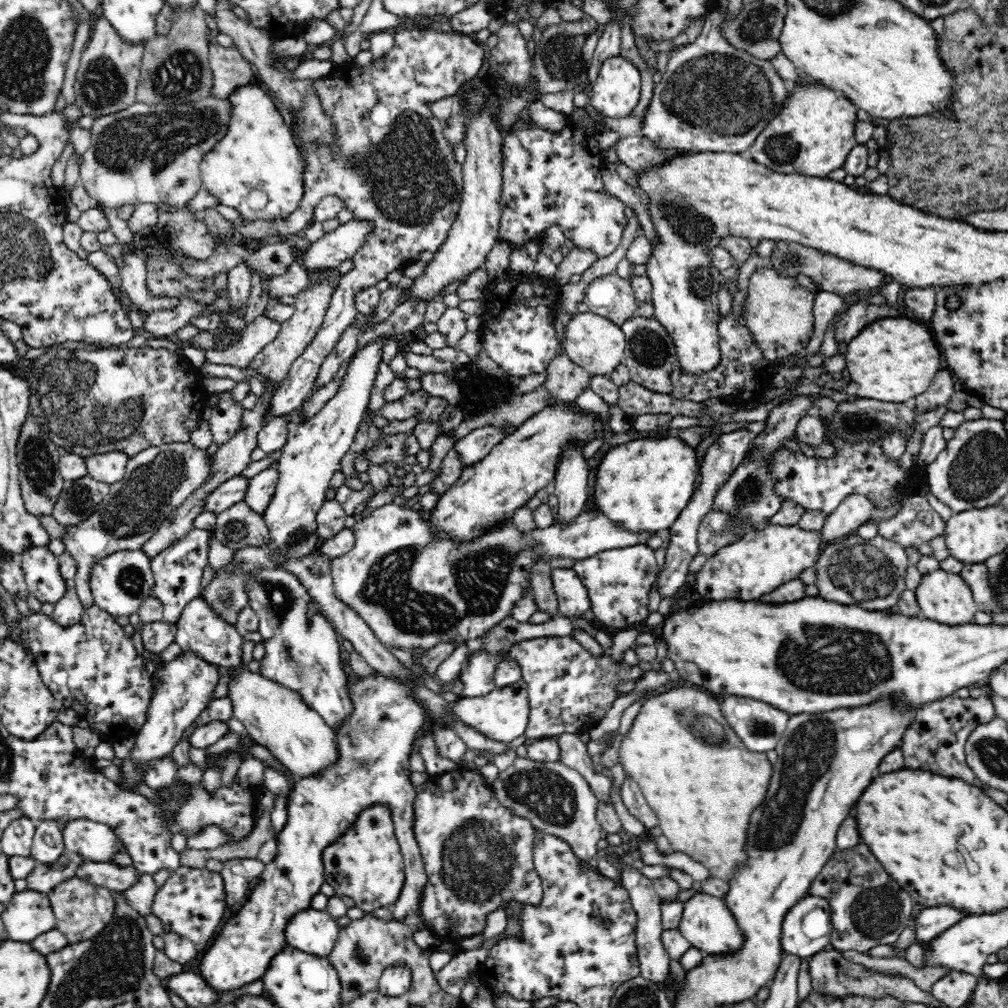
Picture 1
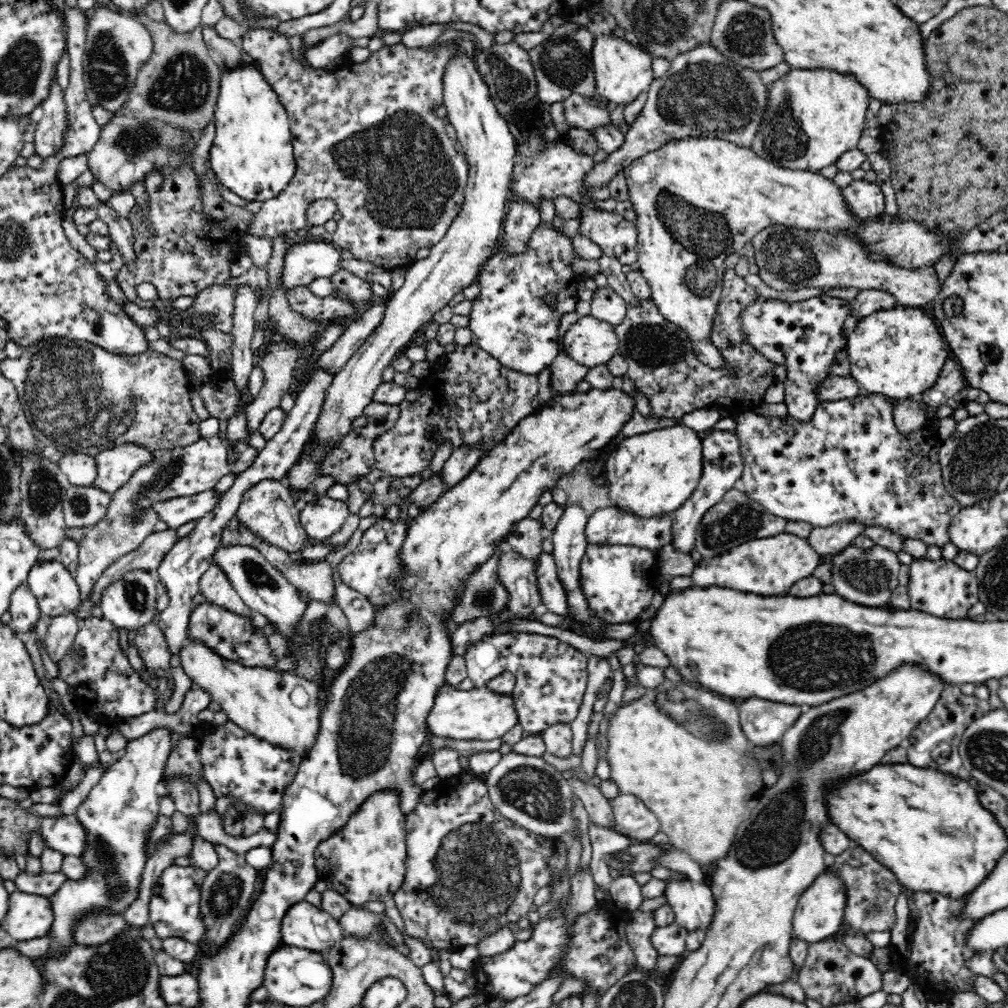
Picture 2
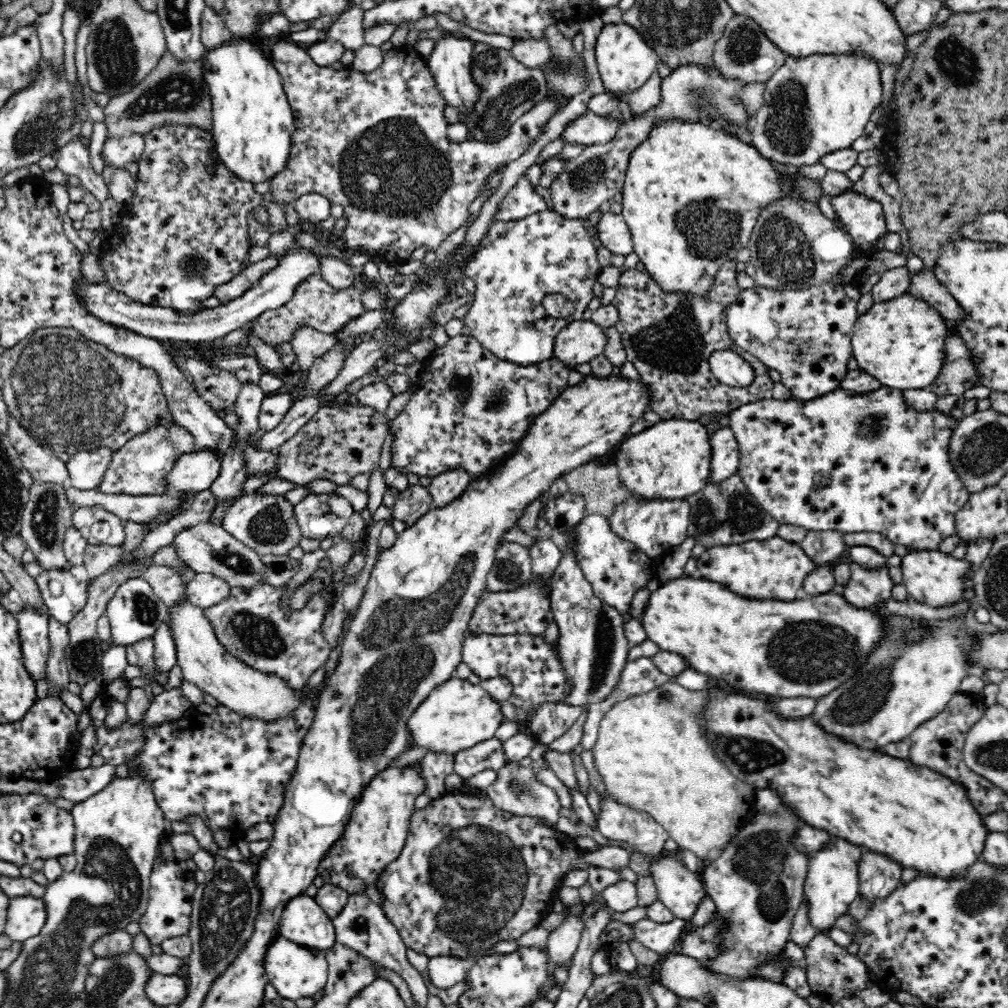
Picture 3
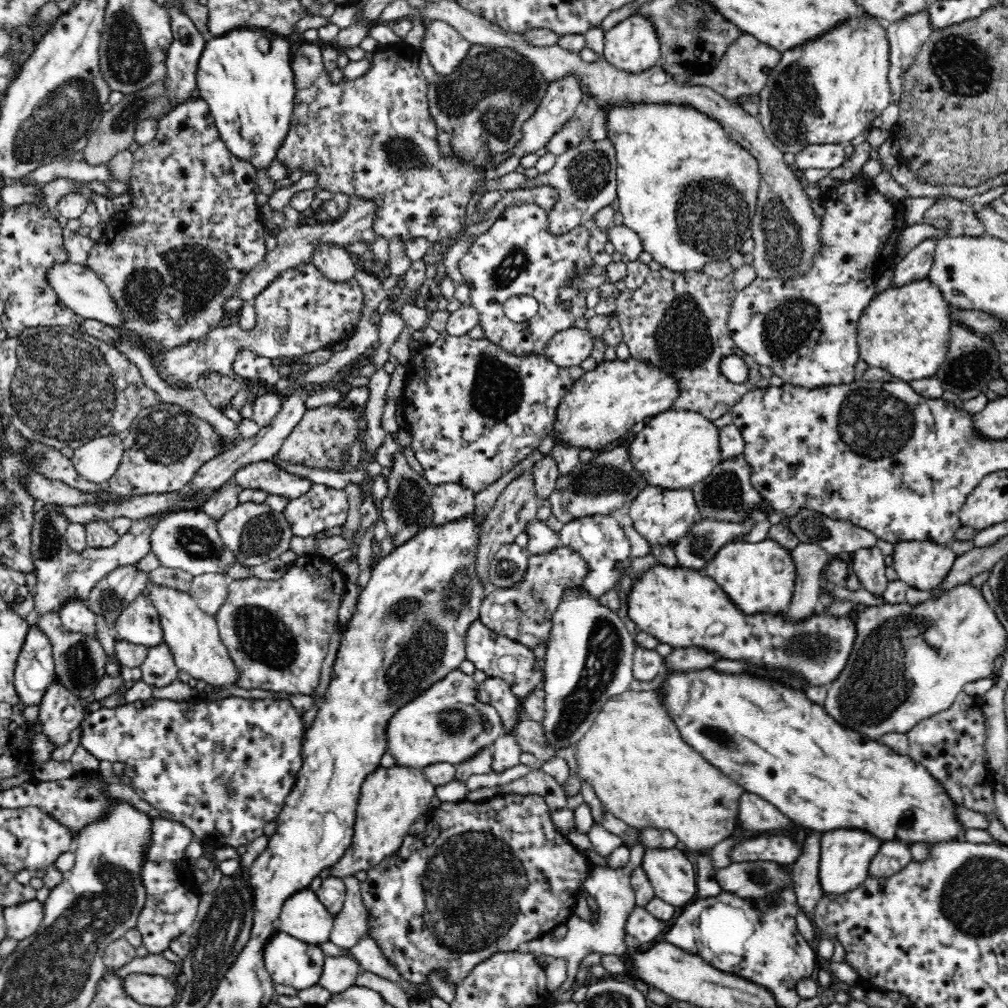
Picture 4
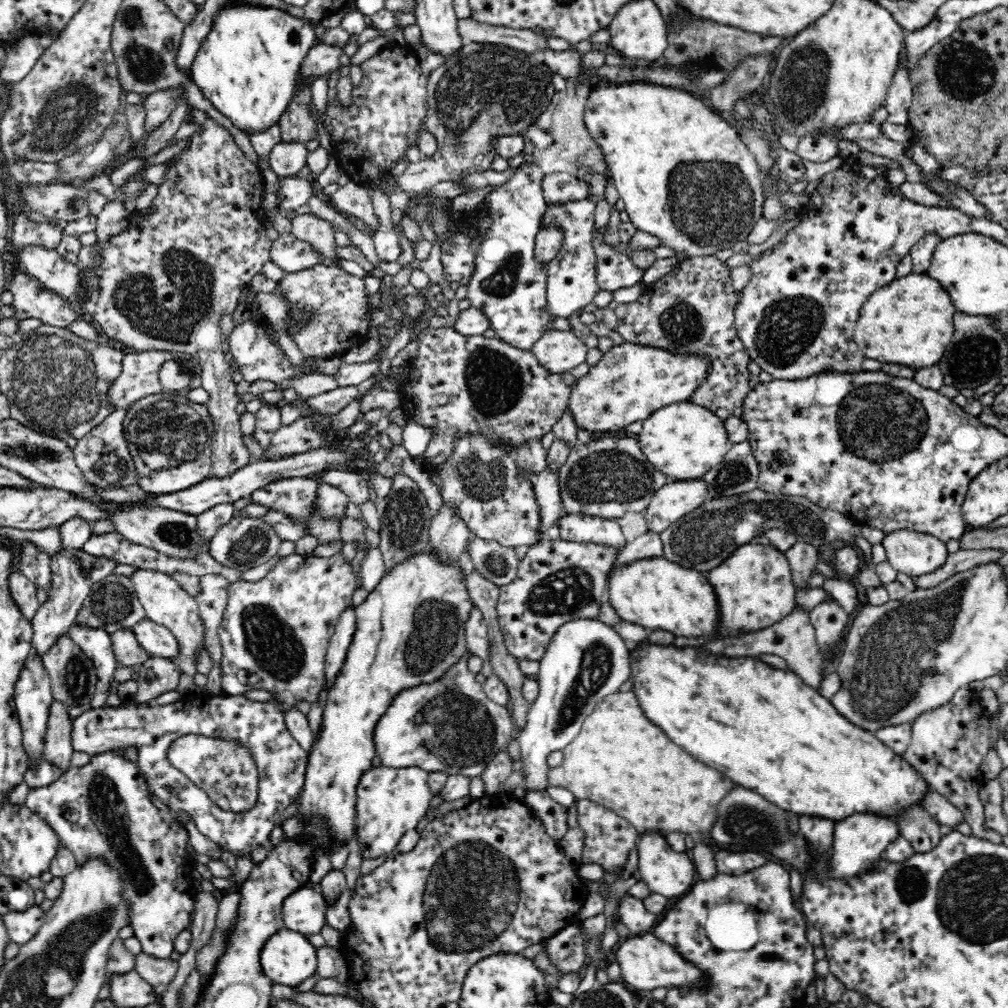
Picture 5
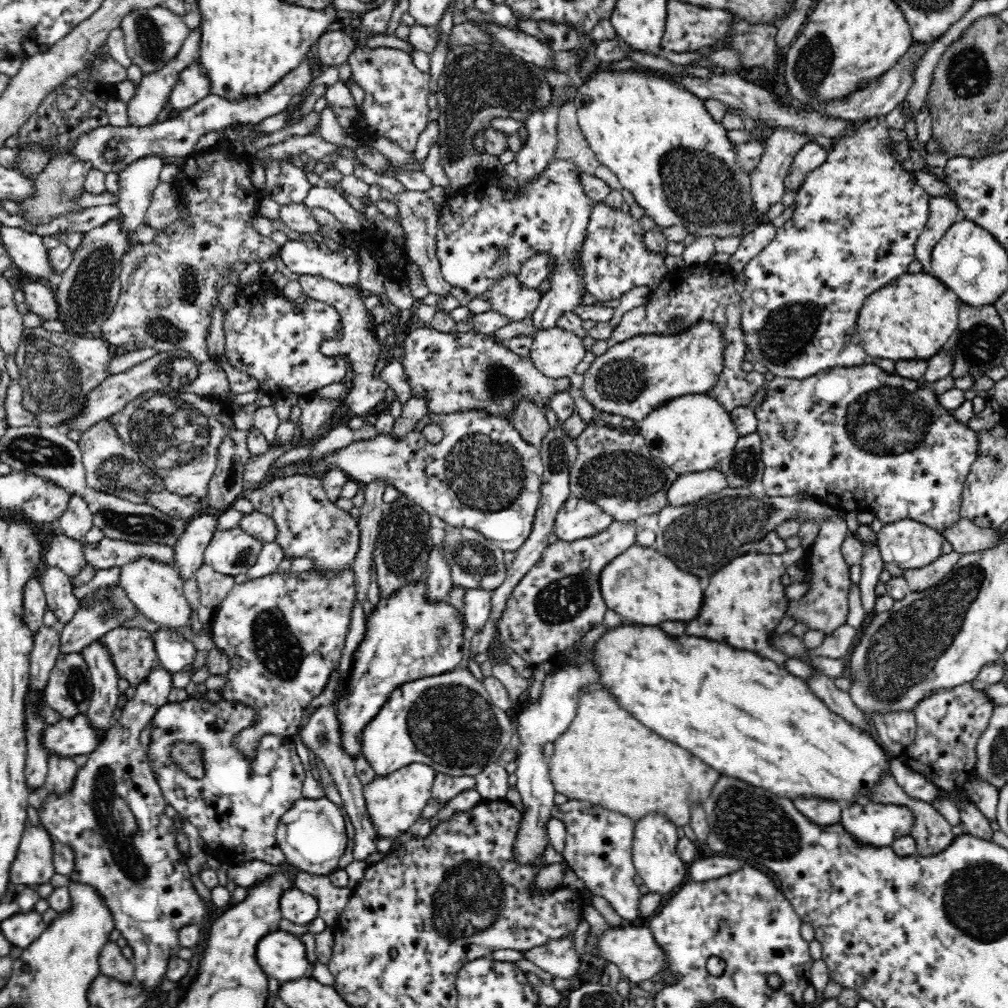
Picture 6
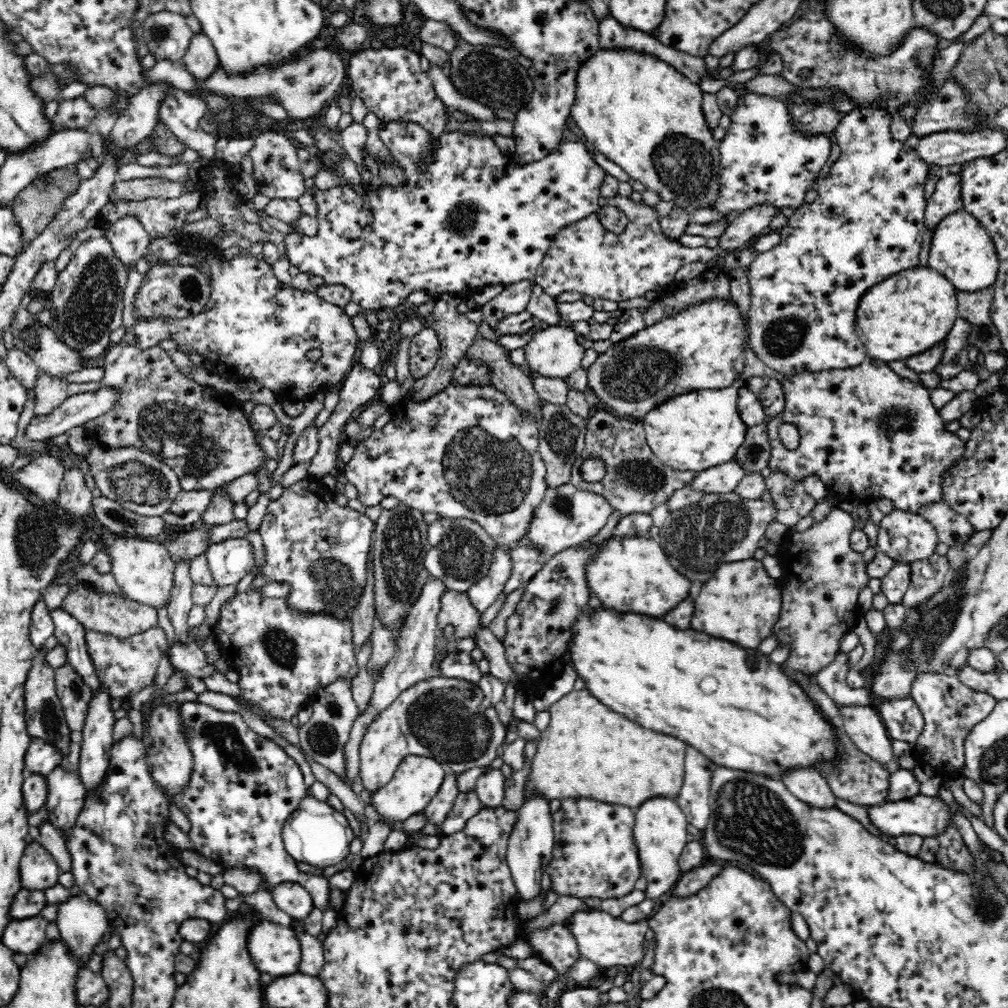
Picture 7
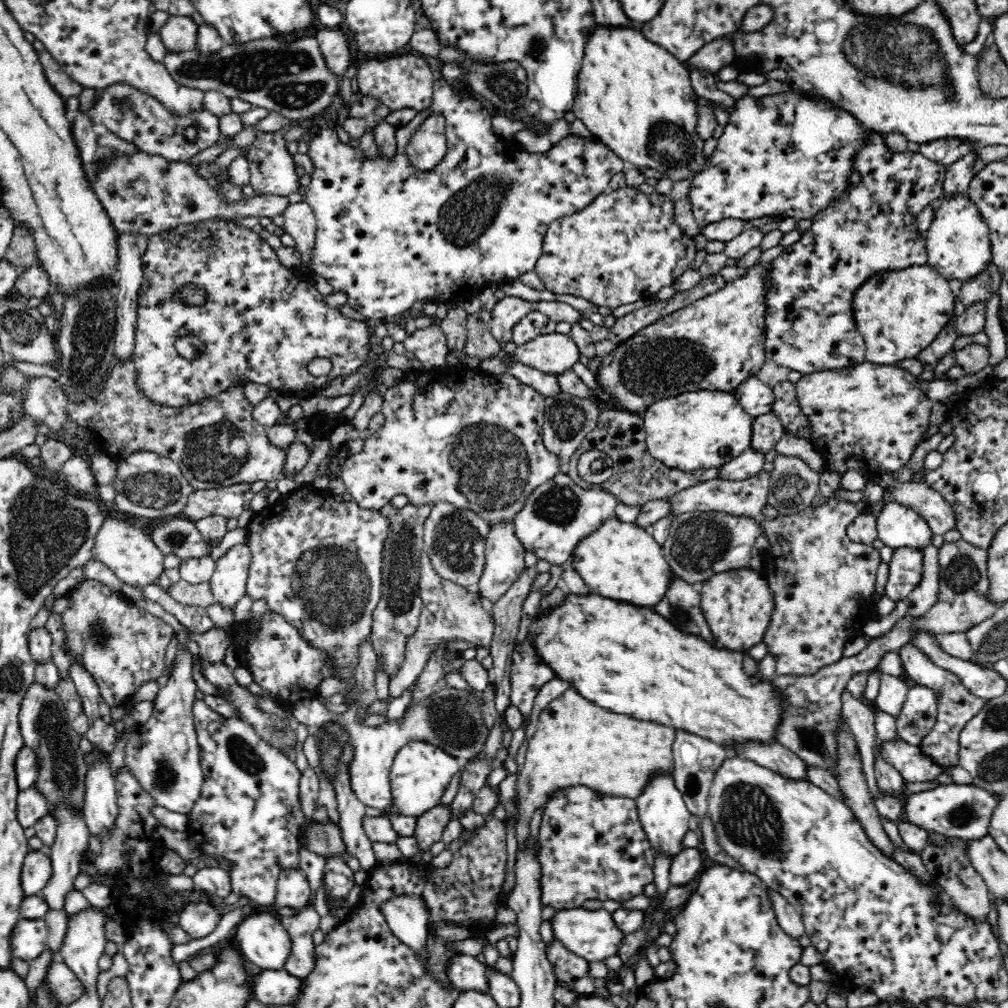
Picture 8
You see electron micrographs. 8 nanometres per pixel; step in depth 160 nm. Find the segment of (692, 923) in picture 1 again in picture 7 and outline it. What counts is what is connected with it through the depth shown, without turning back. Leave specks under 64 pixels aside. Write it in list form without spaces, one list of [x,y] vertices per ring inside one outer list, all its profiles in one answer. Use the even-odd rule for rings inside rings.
[[[656,797],[646,799],[635,811],[634,842],[638,849],[640,871],[646,879],[645,895],[658,901],[659,896],[673,890],[678,879],[683,875],[679,867],[679,856],[684,845],[690,840],[686,831],[688,821],[677,801],[670,798]]]

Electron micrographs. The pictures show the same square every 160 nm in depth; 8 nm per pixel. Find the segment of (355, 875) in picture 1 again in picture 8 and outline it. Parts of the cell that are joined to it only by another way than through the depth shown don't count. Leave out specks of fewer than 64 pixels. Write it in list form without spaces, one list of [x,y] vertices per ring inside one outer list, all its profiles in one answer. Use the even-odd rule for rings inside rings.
[[[410,741],[403,746],[394,757],[390,776],[390,793],[392,802],[383,812],[384,815],[404,815],[419,817],[430,808],[440,803],[440,798],[452,776],[460,771],[458,759],[446,754],[444,749],[434,747],[424,741]]]

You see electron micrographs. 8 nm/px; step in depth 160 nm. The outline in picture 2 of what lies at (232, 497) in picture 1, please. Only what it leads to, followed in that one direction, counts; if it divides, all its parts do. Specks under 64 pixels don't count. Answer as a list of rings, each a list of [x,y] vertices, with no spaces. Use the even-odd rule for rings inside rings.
[[[216,488],[209,489],[200,494],[158,502],[152,509],[160,515],[160,520],[166,522],[168,527],[178,529],[187,522],[198,521],[212,513],[218,502],[224,498],[224,494],[226,493],[218,493]]]

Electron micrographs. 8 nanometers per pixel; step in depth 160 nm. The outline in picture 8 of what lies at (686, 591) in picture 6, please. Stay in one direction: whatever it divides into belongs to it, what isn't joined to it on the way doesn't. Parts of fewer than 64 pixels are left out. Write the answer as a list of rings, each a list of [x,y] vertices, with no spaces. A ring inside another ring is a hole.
[[[615,518],[606,520],[594,534],[582,539],[578,546],[575,546],[570,559],[573,569],[590,588],[590,593],[631,605],[650,606],[653,609],[653,606],[664,600],[664,596],[668,594],[668,590],[672,586],[671,582],[674,580],[674,574],[663,555],[662,546],[653,538],[650,530],[645,531],[634,523],[620,522]]]

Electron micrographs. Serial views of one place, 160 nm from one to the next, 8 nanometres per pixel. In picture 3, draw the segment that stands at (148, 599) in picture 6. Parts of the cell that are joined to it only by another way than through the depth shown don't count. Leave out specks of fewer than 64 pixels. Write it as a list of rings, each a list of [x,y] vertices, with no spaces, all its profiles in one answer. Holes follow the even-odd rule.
[[[175,603],[169,608],[173,639],[177,650],[177,664],[183,679],[196,684],[204,693],[210,694],[220,705],[250,719],[273,723],[291,717],[311,695],[290,688],[279,676],[254,670],[232,656],[216,638],[214,627],[204,615],[204,609],[190,603]]]

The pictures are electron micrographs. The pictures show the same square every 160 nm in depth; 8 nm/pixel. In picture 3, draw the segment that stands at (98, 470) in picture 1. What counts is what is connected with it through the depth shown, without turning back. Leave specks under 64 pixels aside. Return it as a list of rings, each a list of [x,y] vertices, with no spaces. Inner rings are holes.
[[[180,425],[170,429],[156,427],[137,434],[126,441],[124,446],[113,451],[112,459],[97,489],[104,494],[160,495],[165,493],[165,477],[173,470],[175,460],[183,453],[196,448],[193,436]]]

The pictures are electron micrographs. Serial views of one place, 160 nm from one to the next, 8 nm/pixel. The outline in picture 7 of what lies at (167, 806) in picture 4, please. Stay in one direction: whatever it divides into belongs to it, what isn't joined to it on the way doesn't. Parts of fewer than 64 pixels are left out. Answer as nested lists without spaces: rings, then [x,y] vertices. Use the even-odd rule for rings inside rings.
[[[197,700],[180,704],[178,711],[182,719],[183,736],[192,751],[192,770],[188,784],[173,795],[173,804],[190,821],[191,829],[188,834],[194,851],[228,869],[234,866],[255,868],[263,874],[266,889],[271,890],[282,882],[296,882],[311,894],[315,908],[322,912],[334,909],[330,899],[334,888],[330,879],[307,872],[286,852],[282,842],[282,824],[307,794],[298,764],[274,740],[253,732],[238,712],[216,710]],[[32,737],[25,756],[25,772],[42,774],[46,777],[56,766],[61,766],[64,760],[66,760],[65,752],[57,746],[46,743],[44,739]]]

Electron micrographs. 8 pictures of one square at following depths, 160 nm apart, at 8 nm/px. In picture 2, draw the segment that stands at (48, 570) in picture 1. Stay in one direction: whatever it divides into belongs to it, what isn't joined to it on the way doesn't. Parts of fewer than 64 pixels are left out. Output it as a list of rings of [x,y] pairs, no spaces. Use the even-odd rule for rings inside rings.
[[[36,560],[26,583],[48,619],[79,608],[80,590],[69,570],[57,560]]]

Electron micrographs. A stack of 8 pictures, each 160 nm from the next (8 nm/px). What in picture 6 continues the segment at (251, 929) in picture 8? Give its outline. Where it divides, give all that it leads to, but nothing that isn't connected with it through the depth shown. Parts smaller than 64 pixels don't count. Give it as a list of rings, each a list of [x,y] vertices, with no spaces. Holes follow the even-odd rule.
[[[282,929],[264,936],[256,950],[262,971],[280,983],[308,976],[311,964],[306,955],[307,949],[301,938]]]

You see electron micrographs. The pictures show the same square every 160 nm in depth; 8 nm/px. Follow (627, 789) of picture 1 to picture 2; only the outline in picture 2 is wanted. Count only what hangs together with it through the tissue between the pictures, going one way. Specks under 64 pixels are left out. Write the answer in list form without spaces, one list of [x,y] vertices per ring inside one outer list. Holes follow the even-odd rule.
[[[623,794],[610,800],[613,805],[615,830],[621,835],[634,836],[641,842],[647,842],[660,832],[660,823],[656,815],[633,794]]]

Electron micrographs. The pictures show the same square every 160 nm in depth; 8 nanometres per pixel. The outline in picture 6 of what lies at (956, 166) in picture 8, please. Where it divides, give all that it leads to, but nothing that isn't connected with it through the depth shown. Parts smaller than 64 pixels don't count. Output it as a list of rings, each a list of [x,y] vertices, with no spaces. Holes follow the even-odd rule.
[[[930,197],[929,209],[928,222],[915,244],[915,259],[926,273],[931,270],[931,256],[936,243],[955,221],[965,218],[963,211],[958,211],[956,203],[948,197]]]

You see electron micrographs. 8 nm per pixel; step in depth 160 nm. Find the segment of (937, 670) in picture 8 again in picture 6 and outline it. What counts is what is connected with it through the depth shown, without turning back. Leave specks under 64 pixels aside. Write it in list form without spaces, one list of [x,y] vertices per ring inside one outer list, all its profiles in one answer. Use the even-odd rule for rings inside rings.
[[[970,683],[955,686],[949,691],[936,691],[917,704],[914,710],[917,726],[915,740],[901,756],[907,768],[922,774],[947,796],[952,796],[950,801],[958,807],[965,832],[990,841],[994,832],[991,822],[969,800],[963,786],[976,778],[976,745],[986,732],[993,710],[994,705],[988,701],[986,693],[976,690]]]

